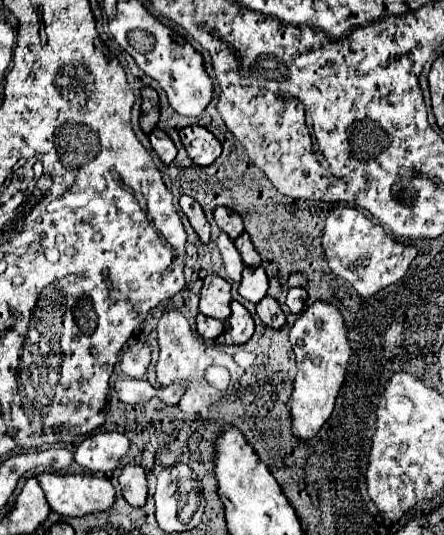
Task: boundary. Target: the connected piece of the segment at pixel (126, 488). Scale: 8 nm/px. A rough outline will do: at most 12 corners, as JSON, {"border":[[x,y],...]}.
{"border":[[126,465],[122,495],[130,505],[146,503],[148,485],[142,467]]}

